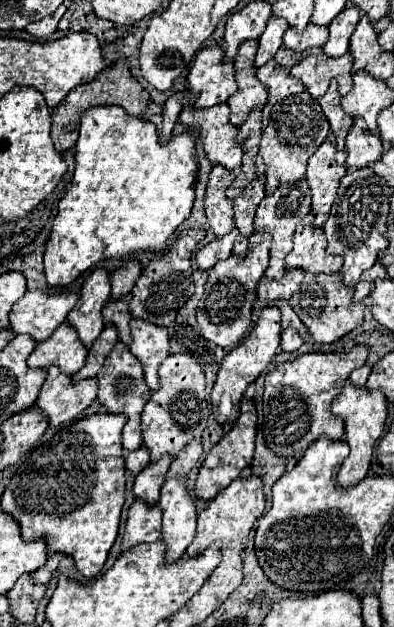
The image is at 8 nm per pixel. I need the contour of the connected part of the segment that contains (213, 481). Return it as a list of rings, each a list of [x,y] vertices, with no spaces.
[[[243,398],[241,400],[241,414],[235,420],[233,428],[211,448],[211,452],[207,454],[203,466],[199,468],[199,476],[197,476],[197,484],[195,484],[195,492],[199,498],[203,500],[213,500],[219,490],[223,490],[227,484],[231,484],[231,480],[235,480],[235,476],[241,476],[243,470],[251,464],[253,460],[253,450],[255,450],[255,434],[257,434],[257,412],[255,412],[255,402]]]

